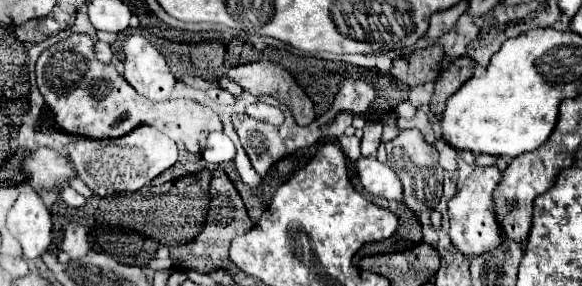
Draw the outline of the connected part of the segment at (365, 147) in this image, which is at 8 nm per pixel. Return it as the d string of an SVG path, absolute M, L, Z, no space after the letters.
M365 123L363 133L365 135L361 139L361 155L371 157L381 143L381 123Z

